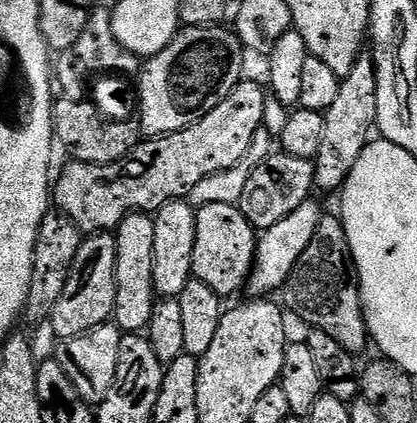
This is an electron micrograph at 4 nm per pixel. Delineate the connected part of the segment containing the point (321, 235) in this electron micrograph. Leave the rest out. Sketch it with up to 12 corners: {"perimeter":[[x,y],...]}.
{"perimeter":[[323,214],[280,299],[361,353],[371,337],[337,214]]}

